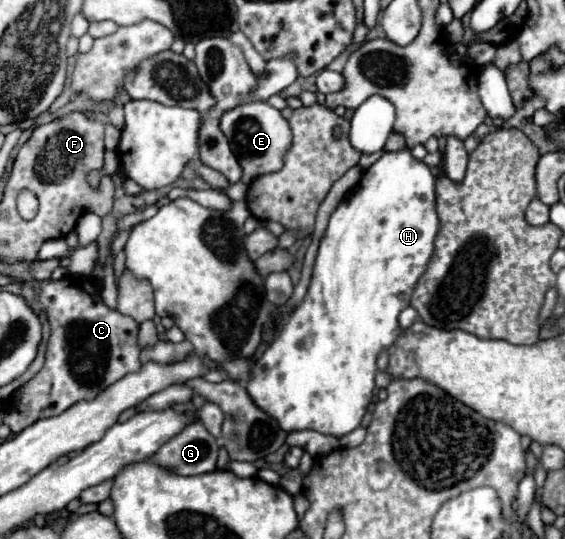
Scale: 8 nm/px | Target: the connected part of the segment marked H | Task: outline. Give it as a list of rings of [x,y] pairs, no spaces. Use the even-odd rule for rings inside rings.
[[[406,148],[402,152],[384,152],[362,176],[358,188],[330,216],[308,294],[280,328],[274,342],[254,362],[252,376],[244,382],[254,404],[278,420],[284,432],[316,430],[342,438],[360,426],[372,402],[376,356],[398,338],[398,314],[410,304],[410,294],[434,250],[434,236],[440,224],[434,202],[436,180],[430,168],[414,160]]]

